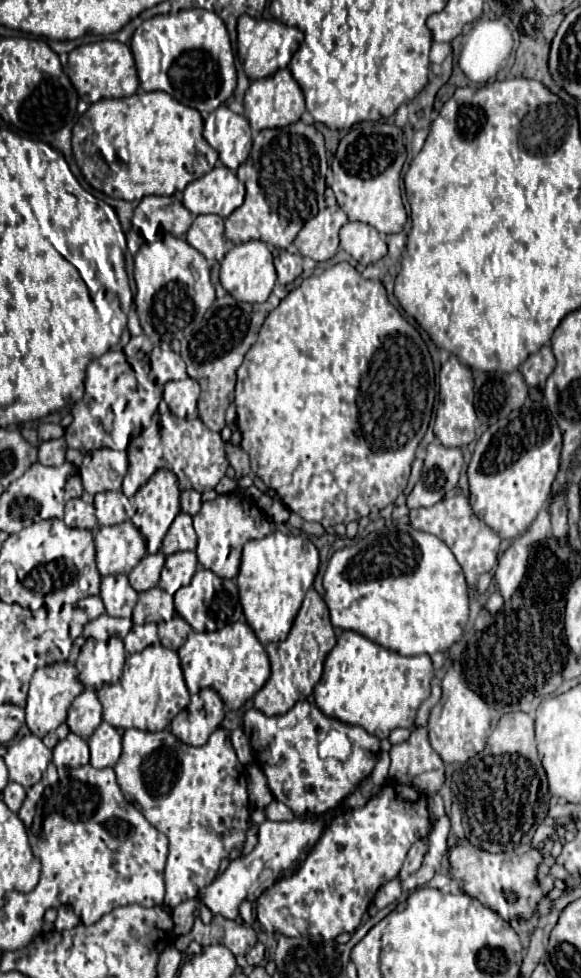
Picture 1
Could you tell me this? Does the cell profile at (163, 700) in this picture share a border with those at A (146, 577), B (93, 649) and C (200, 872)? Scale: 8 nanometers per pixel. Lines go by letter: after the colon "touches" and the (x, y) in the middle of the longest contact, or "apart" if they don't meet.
A: apart
B: touches (107, 683)
C: touches (145, 730)

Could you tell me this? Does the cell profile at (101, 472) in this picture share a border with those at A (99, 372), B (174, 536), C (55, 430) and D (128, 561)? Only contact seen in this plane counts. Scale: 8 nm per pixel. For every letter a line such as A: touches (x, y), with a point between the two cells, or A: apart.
A: touches (113, 448)
B: apart
C: apart
D: apart

